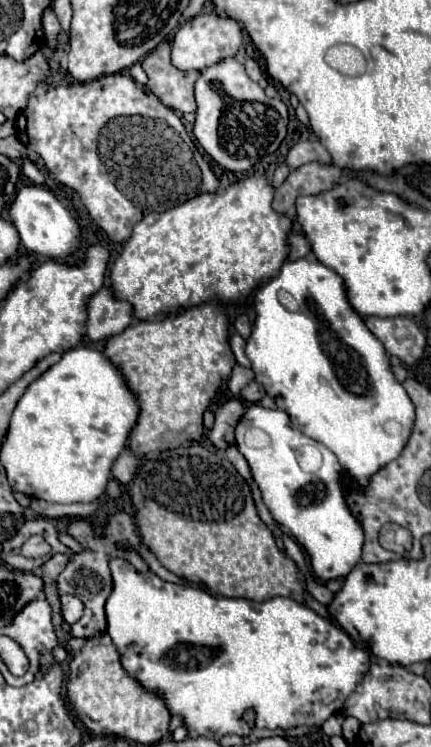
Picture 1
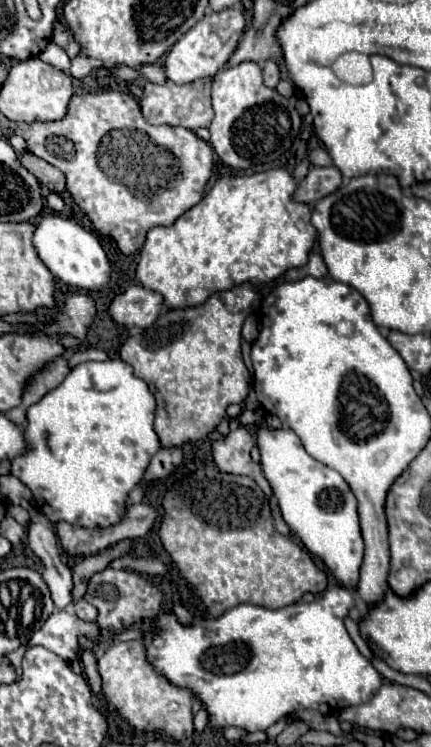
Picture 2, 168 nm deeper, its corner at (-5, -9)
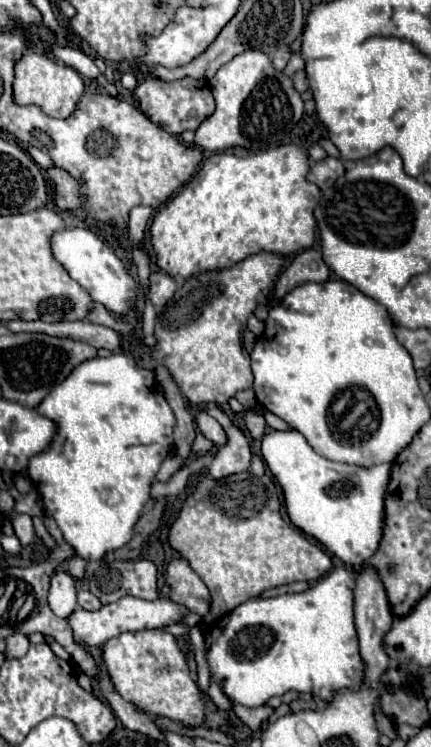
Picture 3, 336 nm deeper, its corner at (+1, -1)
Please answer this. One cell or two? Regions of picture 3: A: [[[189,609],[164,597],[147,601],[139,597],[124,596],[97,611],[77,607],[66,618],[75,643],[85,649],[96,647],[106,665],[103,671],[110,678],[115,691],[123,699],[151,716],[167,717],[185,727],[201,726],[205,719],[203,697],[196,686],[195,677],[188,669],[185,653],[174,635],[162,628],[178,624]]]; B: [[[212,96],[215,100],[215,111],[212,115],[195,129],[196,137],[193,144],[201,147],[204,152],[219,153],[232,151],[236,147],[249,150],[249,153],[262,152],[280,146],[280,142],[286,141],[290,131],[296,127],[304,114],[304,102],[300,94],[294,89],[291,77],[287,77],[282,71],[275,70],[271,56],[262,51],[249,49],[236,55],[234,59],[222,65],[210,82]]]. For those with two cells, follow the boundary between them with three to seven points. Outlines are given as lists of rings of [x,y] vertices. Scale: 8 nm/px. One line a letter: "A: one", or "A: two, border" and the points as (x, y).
A: two, border (161, 629), (159, 627), (144, 628), (120, 632), (110, 638), (99, 650)
B: one

